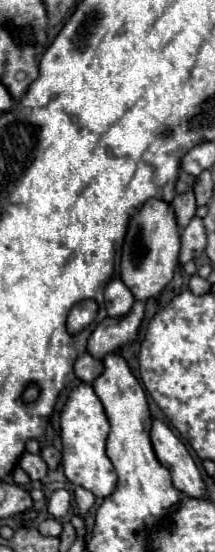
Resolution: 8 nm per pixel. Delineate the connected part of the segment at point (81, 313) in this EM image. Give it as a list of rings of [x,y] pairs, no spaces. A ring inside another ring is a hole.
[[[81,300],[69,312],[69,318],[67,318],[67,326],[69,328],[67,328],[67,332],[71,336],[79,334],[83,328],[87,328],[93,322],[95,314],[97,314],[97,304],[93,300]]]

